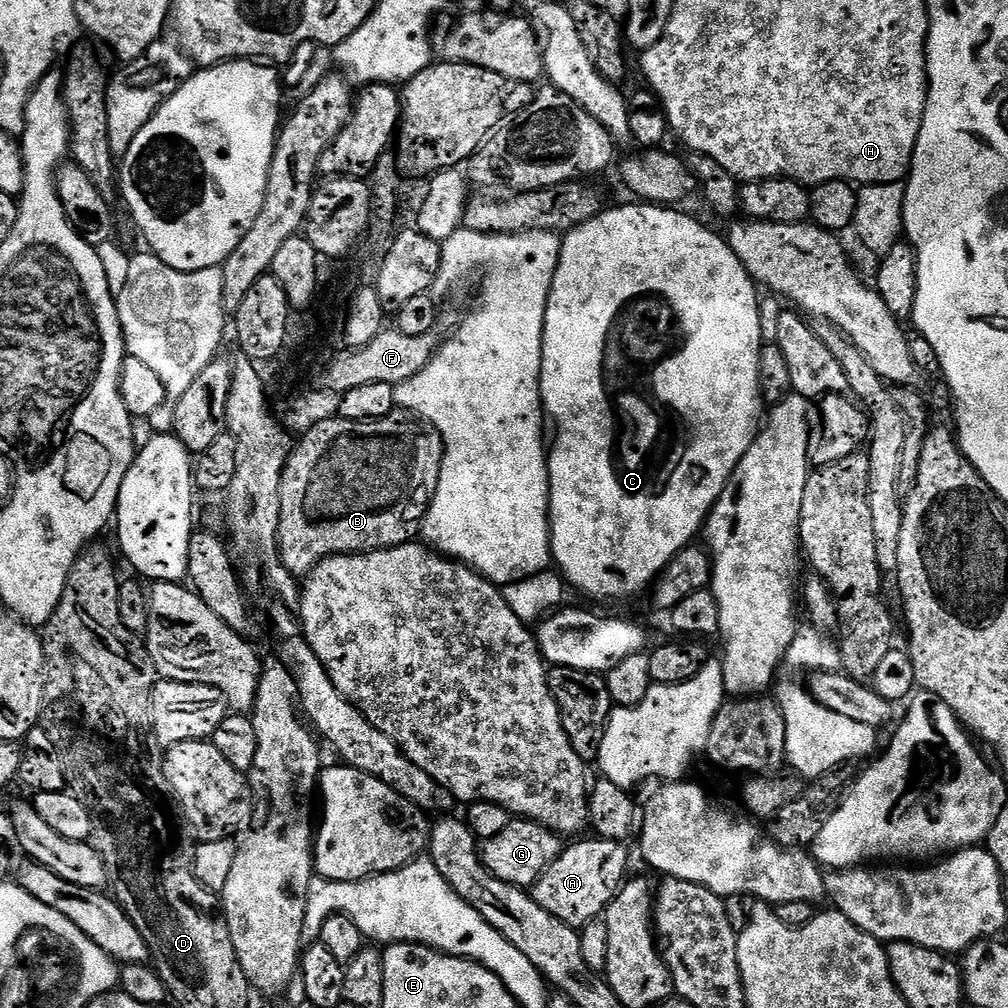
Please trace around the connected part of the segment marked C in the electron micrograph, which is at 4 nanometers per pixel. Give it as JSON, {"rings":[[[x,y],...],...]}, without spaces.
{"rings":[[[632,202],[624,204],[621,208],[605,207],[600,215],[590,218],[590,222],[582,222],[582,226],[573,228],[563,237],[560,246],[560,257],[554,274],[552,289],[548,295],[546,306],[546,318],[544,319],[544,341],[542,342],[542,366],[540,367],[540,399],[545,413],[556,423],[556,441],[551,441],[547,449],[548,458],[548,529],[552,531],[552,558],[560,576],[569,585],[572,584],[580,592],[593,596],[596,600],[628,600],[636,596],[640,591],[651,589],[655,585],[659,575],[672,559],[687,545],[693,543],[701,535],[704,521],[712,513],[712,507],[718,502],[722,490],[728,485],[728,480],[734,474],[738,462],[742,462],[742,454],[750,450],[750,446],[756,440],[761,430],[762,421],[766,416],[766,405],[763,396],[760,395],[760,379],[758,378],[758,358],[760,350],[765,343],[760,325],[760,302],[761,297],[756,296],[758,291],[747,270],[734,254],[734,250],[723,235],[711,232],[704,224],[699,224],[692,216],[684,212],[675,212],[672,206],[661,206],[656,203]]]}

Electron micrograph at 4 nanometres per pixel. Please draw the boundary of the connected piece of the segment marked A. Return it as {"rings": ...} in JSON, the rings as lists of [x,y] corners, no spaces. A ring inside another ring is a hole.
{"rings":[[[577,839],[572,842],[577,844],[572,844],[569,848],[567,845],[530,889],[534,902],[538,902],[546,914],[554,914],[554,918],[577,930],[592,920],[603,917],[605,908],[626,880],[624,871],[628,868],[628,852],[623,848],[624,844],[620,840],[595,839]]]}

